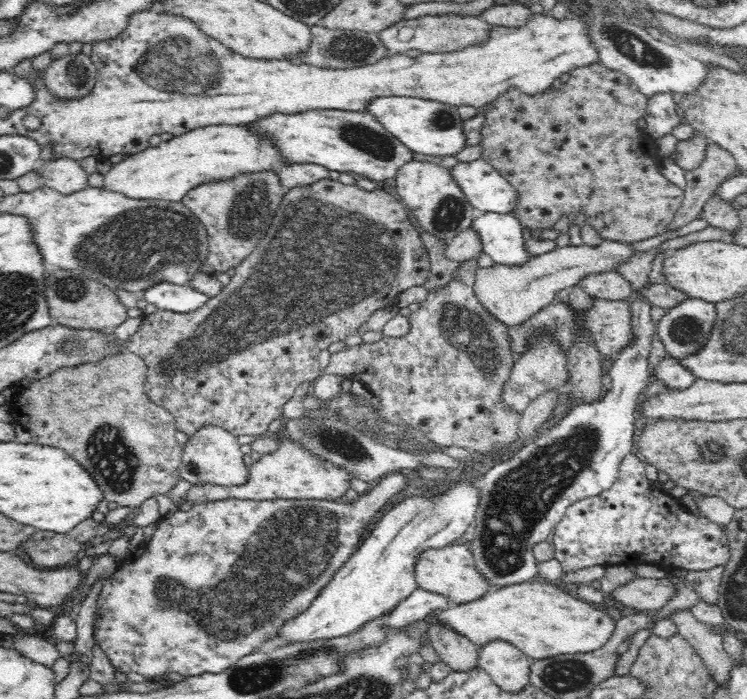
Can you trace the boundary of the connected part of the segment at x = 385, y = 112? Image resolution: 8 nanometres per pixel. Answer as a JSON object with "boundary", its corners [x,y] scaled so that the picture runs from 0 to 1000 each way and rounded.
{"boundary":[[[509,139],[499,143],[491,157],[509,173],[518,189],[533,197],[554,220],[602,225],[610,223],[627,209],[620,187],[621,172],[616,167],[612,152],[564,140]]]}

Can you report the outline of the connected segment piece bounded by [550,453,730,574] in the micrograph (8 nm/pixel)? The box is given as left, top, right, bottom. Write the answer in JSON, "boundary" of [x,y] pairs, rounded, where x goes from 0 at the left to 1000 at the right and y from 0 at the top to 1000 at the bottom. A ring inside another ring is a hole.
{"boundary":[[[843,648],[831,661],[829,680],[817,701],[760,725],[736,774],[754,821],[790,810],[858,805],[876,807],[890,817],[902,813],[946,817],[961,810],[969,813],[977,801],[969,758],[969,753],[946,740],[921,734],[909,715],[870,691],[863,682],[863,664]]]}

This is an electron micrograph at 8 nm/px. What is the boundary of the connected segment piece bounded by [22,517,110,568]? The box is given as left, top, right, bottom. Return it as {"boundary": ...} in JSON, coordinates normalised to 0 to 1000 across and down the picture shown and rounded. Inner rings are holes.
{"boundary":[[[123,740],[110,745],[107,751],[100,753],[92,763],[78,764],[64,760],[50,758],[31,780],[40,804],[51,811],[80,811],[87,804],[94,804],[98,798],[111,794],[114,781],[120,770],[126,767],[138,767],[147,760],[139,755],[141,750],[130,750]]]}

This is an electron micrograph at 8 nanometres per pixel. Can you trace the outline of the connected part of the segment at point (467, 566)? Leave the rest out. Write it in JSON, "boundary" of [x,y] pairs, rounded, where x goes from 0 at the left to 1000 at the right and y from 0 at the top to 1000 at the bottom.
{"boundary":[[[617,774],[594,784],[565,787],[554,807],[554,824],[562,841],[596,853],[605,866],[637,858],[657,845],[653,831],[635,811],[635,797],[628,781]]]}

